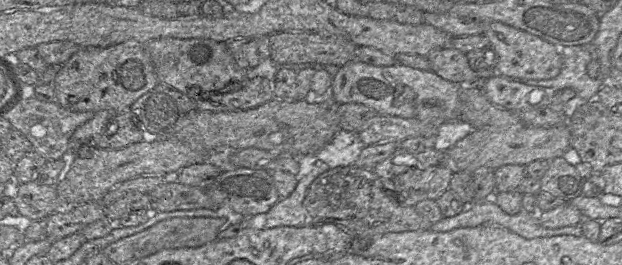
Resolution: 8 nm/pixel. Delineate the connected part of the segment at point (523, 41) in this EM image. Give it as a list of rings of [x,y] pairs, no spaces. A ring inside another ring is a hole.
[[[484,22],[489,48],[496,55],[495,73],[511,79],[551,79],[562,69],[562,57],[555,45],[535,35],[500,22]]]

